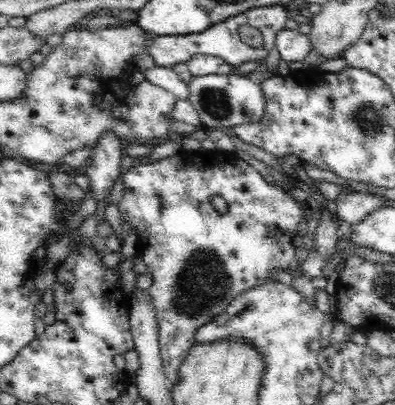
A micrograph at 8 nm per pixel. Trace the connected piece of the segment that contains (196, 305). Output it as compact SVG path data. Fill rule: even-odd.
M211 149L209 152L177 152L167 158L161 158L161 160L155 160L153 163L141 165L137 161L138 158L132 160L125 160L124 167L120 169L121 174L121 200L118 203L118 209L122 214L122 218L125 222L129 222L132 230L135 230L137 234L136 252L142 258L145 266L147 266L147 272L151 274L151 280L153 284L146 290L148 294L148 303L150 309L153 311L155 323L157 323L157 338L160 348L160 357L162 358L162 365L164 368L164 375L167 380L171 381L171 384L178 381L178 370L182 365L182 362L187 358L189 350L193 348L195 344L194 334L197 330L205 327L209 322L217 319L217 316L221 316L231 304L235 298L243 296L245 292L257 288L257 286L265 286L265 284L275 284L277 278L281 274L291 274L293 276L300 273L300 263L297 260L297 244L299 241L297 234L297 224L303 220L303 207L299 203L299 200L293 197L293 194L287 192L283 186L270 185L266 182L265 178L261 176L261 172L258 172L251 164L245 163L242 159L239 159L233 155L232 152L218 152ZM215 196L221 196L225 202L227 202L227 212L225 214L219 214L211 200Z

